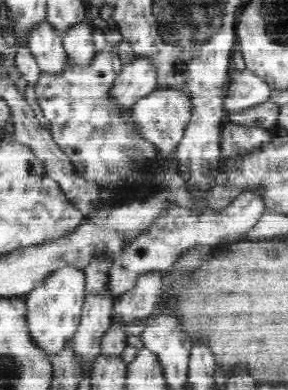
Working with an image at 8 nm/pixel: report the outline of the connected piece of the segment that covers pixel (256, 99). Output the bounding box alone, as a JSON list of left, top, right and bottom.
[222,68,272,114]

